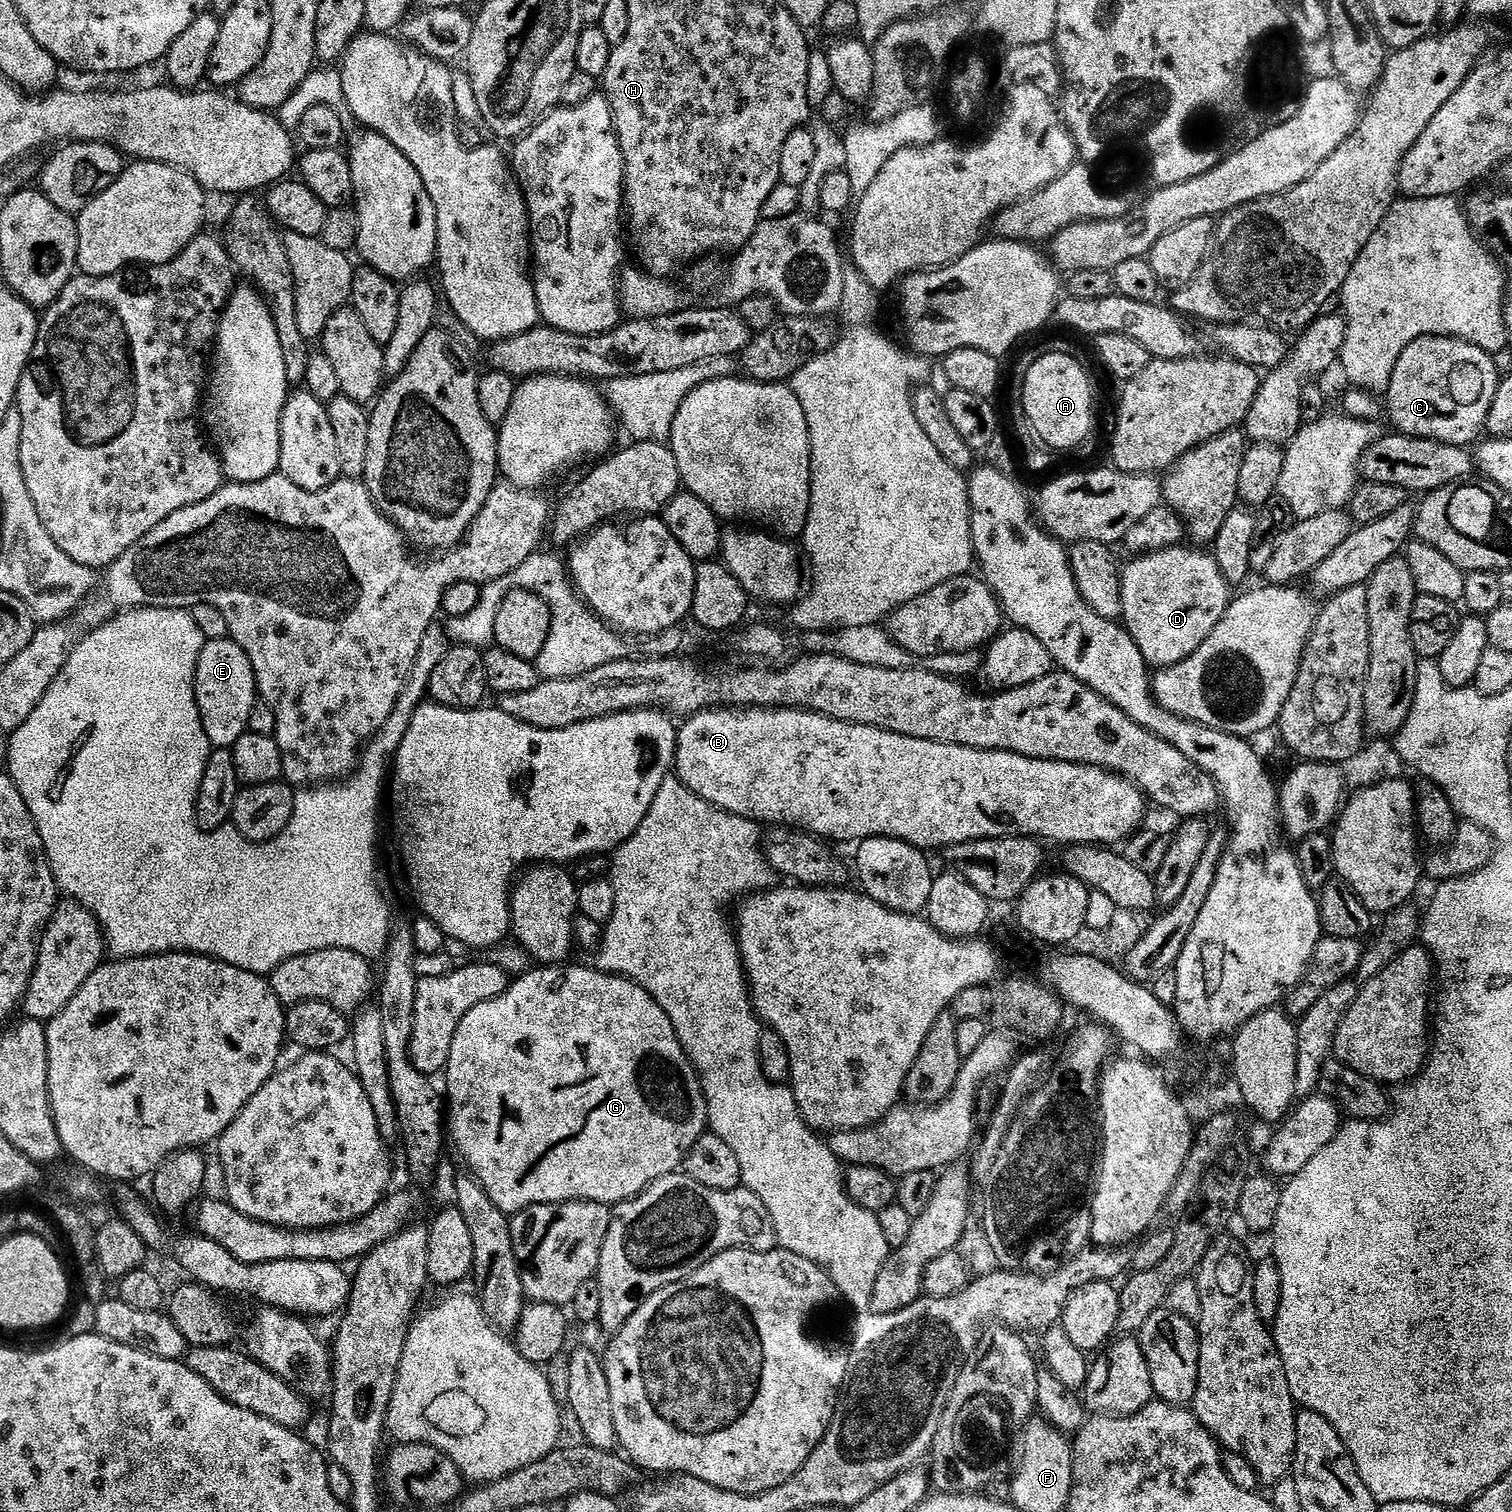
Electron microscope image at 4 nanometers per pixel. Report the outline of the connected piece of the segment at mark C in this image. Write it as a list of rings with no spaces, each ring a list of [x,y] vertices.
[[[1423,336],[1414,342],[1410,342],[1406,346],[1406,350],[1402,350],[1402,354],[1392,371],[1392,376],[1388,380],[1388,387],[1386,389],[1386,397],[1388,396],[1388,416],[1392,419],[1393,426],[1396,427],[1393,429],[1405,436],[1419,436],[1421,440],[1436,440],[1439,444],[1471,445],[1471,440],[1479,432],[1483,433],[1485,431],[1488,422],[1488,407],[1492,405],[1492,399],[1496,393],[1496,385],[1502,379],[1501,373],[1496,373],[1496,364],[1492,360],[1495,359],[1478,346],[1474,346],[1465,340],[1455,340],[1452,336]]]

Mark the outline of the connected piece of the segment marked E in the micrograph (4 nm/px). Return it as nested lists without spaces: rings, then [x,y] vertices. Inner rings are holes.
[[[229,638],[205,643],[196,667],[196,701],[206,738],[213,749],[231,749],[238,738],[249,731],[252,711],[258,705],[256,675],[246,650],[242,650],[235,640]]]

